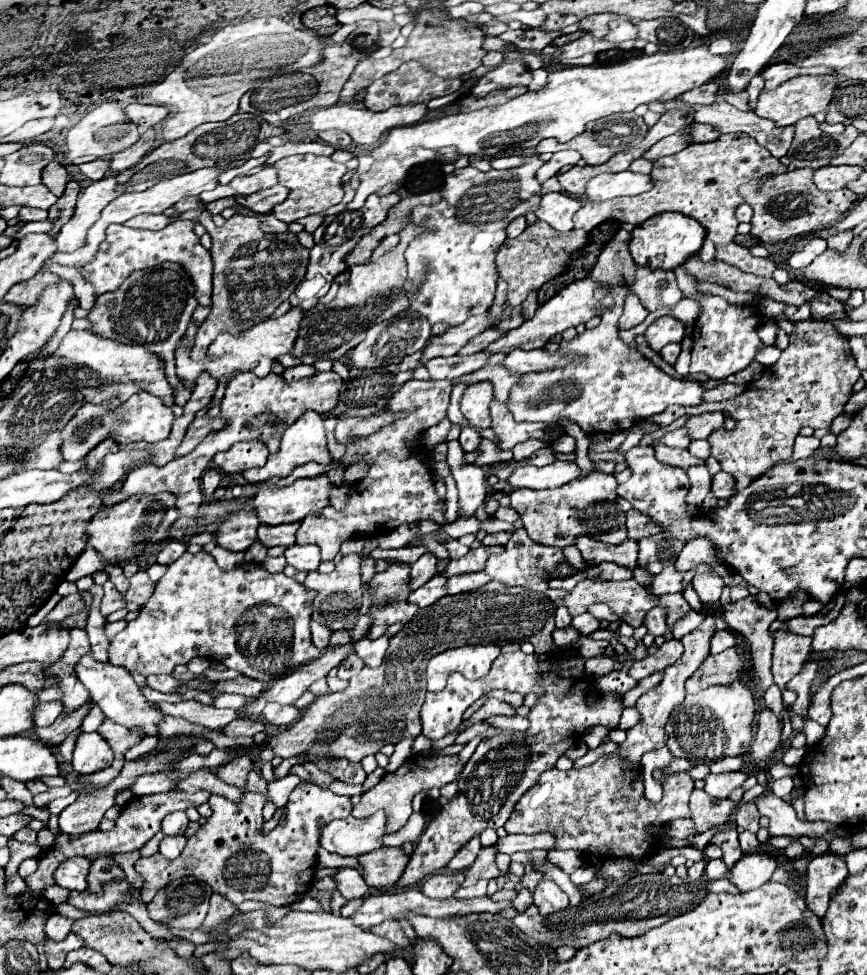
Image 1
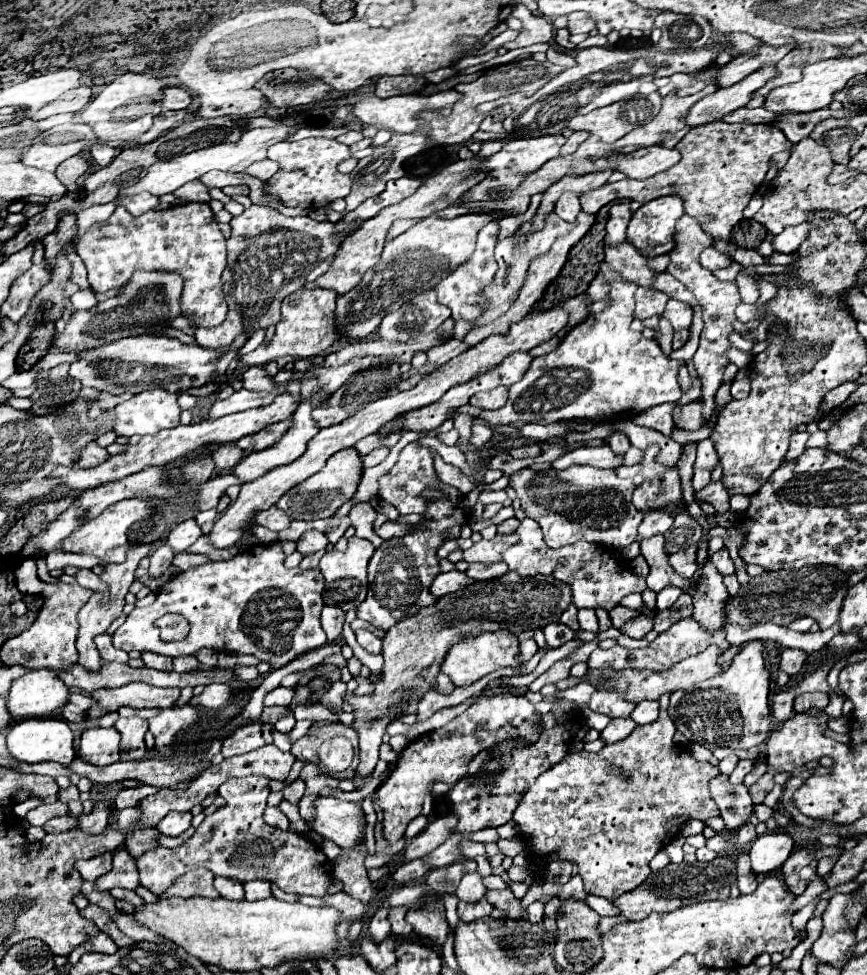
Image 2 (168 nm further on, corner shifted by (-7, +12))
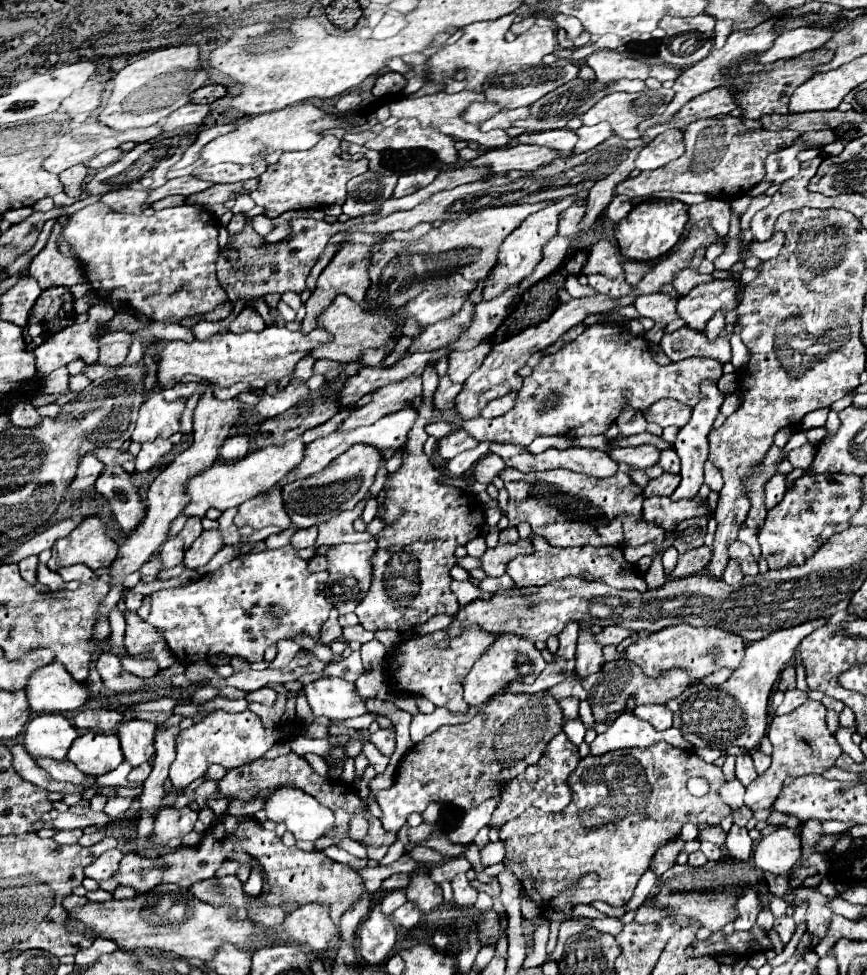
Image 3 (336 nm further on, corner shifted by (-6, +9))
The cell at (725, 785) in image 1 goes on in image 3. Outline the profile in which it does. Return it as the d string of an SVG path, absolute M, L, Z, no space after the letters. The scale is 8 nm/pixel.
M749 754L737 756L737 778L741 780L743 786L749 786L757 778L757 772L755 772L755 766Z

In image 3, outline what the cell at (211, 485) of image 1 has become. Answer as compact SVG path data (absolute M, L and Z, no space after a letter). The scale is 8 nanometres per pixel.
M237 434L233 438L229 438L221 450L219 450L219 456L223 462L235 462L235 460L241 460L249 454L249 444L251 444L251 438L249 434Z

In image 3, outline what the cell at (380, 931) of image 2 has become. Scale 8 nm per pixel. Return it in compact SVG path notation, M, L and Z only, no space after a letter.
M395 890L395 892L387 894L387 896L383 898L383 902L381 902L381 906L383 906L383 914L391 916L393 910L397 910L405 900L407 900L407 896L405 896L403 890Z

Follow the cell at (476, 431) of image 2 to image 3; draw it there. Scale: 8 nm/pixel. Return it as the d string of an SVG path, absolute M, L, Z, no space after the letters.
M455 430L455 432L451 432L449 436L445 436L437 442L437 452L443 460L451 460L451 458L455 458L457 454L461 454L465 450L475 448L477 444L479 442L473 436L465 434L465 430Z

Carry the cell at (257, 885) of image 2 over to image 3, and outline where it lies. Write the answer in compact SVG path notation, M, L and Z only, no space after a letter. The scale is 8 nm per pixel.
M255 860L253 862L253 872L249 876L249 880L243 884L243 890L249 894L249 896L259 896L261 894L261 888L263 888L263 874L261 874L261 864Z

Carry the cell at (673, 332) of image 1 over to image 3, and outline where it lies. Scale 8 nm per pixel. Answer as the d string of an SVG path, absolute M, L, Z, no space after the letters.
M733 278L713 280L709 284L695 286L687 296L681 296L677 304L679 316L693 330L705 330L715 312L731 312L741 302L741 284Z

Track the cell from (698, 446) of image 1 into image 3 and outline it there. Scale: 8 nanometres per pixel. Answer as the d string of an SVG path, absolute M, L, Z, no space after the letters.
M705 462L705 484L707 484L713 492L719 492L719 490L723 488L721 472L719 472L711 462Z

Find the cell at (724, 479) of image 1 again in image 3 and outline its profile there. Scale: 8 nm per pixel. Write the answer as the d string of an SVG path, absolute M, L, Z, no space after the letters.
M651 496L643 502L643 516L649 522L657 522L665 530L673 530L685 518L709 516L709 506L699 498L693 498L693 502L671 502L669 498Z

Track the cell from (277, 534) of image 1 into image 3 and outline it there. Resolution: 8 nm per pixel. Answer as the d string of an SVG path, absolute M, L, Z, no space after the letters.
M273 486L273 488L269 488L269 492L265 496L257 496L251 502L241 504L237 508L237 516L233 518L233 524L237 528L251 526L253 530L259 530L265 526L289 528L291 520L283 508L281 486Z

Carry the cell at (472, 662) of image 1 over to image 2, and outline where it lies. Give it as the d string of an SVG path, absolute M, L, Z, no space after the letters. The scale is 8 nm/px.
M494 631L494 633L480 633L474 637L466 637L460 643L456 643L444 657L440 671L450 677L450 681L456 687L466 687L478 681L480 677L500 669L500 667L518 667L518 661L514 659L518 653L518 639L510 631Z

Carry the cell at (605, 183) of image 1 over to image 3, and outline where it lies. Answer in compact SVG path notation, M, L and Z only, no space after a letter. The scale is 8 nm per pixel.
M669 128L639 152L635 166L639 170L655 170L655 168L665 166L671 160L677 160L683 152L685 152L683 130L681 128Z

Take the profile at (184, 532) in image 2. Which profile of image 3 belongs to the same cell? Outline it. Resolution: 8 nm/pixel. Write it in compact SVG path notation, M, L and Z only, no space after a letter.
M191 516L191 518L187 518L187 524L185 524L185 528L179 532L179 536L185 540L185 548L189 548L199 536L201 536L201 532L203 532L203 526L201 526L201 518L195 518L195 516Z

